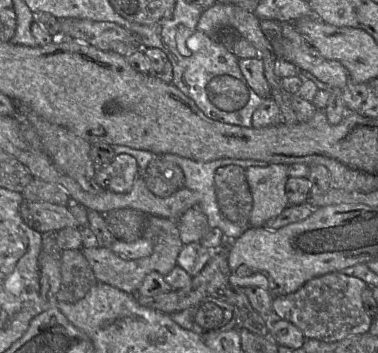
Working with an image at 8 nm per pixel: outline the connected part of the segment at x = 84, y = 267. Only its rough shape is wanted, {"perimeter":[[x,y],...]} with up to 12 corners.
{"perimeter":[[80,249],[60,253],[58,302],[75,303],[98,283]]}

